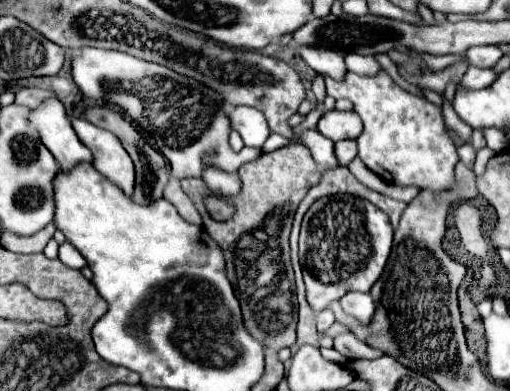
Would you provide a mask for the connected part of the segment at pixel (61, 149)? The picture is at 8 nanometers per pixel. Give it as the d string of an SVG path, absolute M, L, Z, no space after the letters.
M49 97L39 107L31 109L29 123L39 131L41 143L53 153L63 171L69 171L79 161L91 161L91 151L75 137L71 121L59 99Z

